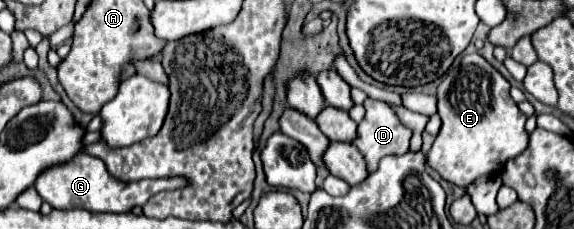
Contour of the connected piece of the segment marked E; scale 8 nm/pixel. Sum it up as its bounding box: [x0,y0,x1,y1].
[426,54,528,188]

